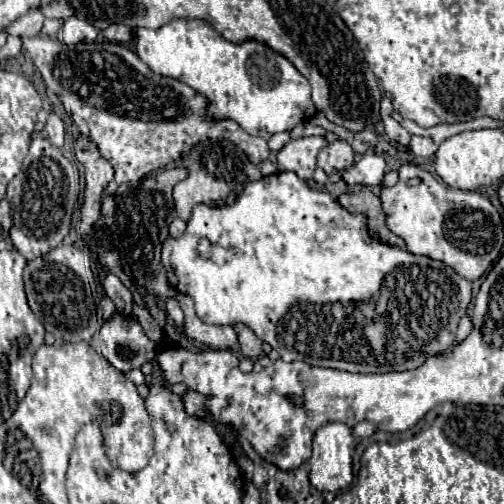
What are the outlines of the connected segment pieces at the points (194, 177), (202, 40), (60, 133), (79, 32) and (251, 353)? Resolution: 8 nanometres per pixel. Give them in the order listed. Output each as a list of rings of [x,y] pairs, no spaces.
[[[204,141],[198,147],[190,151],[188,157],[184,157],[186,169],[190,171],[188,179],[180,181],[174,187],[174,203],[176,203],[176,213],[182,221],[188,221],[192,215],[192,207],[198,203],[206,205],[222,205],[222,199],[228,199],[228,195],[240,195],[246,183],[256,181],[262,177],[260,169],[248,161],[244,151],[236,147],[230,141]]]
[[[174,19],[168,25],[152,31],[152,29],[136,29],[135,41],[138,43],[138,57],[162,77],[178,79],[190,85],[196,93],[208,99],[206,115],[210,119],[232,119],[236,121],[246,133],[270,139],[274,133],[290,131],[298,123],[310,119],[317,113],[312,103],[312,88],[308,79],[298,73],[298,69],[280,53],[274,53],[270,47],[258,41],[246,41],[234,45],[226,41],[216,29],[212,29],[206,21],[198,19]]]
[[[50,115],[46,125],[44,125],[44,131],[48,133],[48,141],[54,145],[54,147],[62,147],[64,143],[64,125],[62,125],[62,119],[58,115]]]
[[[70,17],[64,21],[62,25],[62,41],[66,45],[74,45],[74,43],[92,43],[98,35],[98,29],[78,17]]]
[[[234,325],[234,329],[236,329],[236,335],[238,335],[242,355],[252,359],[252,361],[258,359],[262,355],[262,341],[258,339],[258,335],[246,325]]]

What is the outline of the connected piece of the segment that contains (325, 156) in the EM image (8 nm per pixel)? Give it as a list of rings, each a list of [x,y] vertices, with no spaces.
[[[334,141],[328,147],[324,147],[318,155],[318,167],[324,169],[324,173],[344,171],[354,163],[354,151],[346,141]]]

